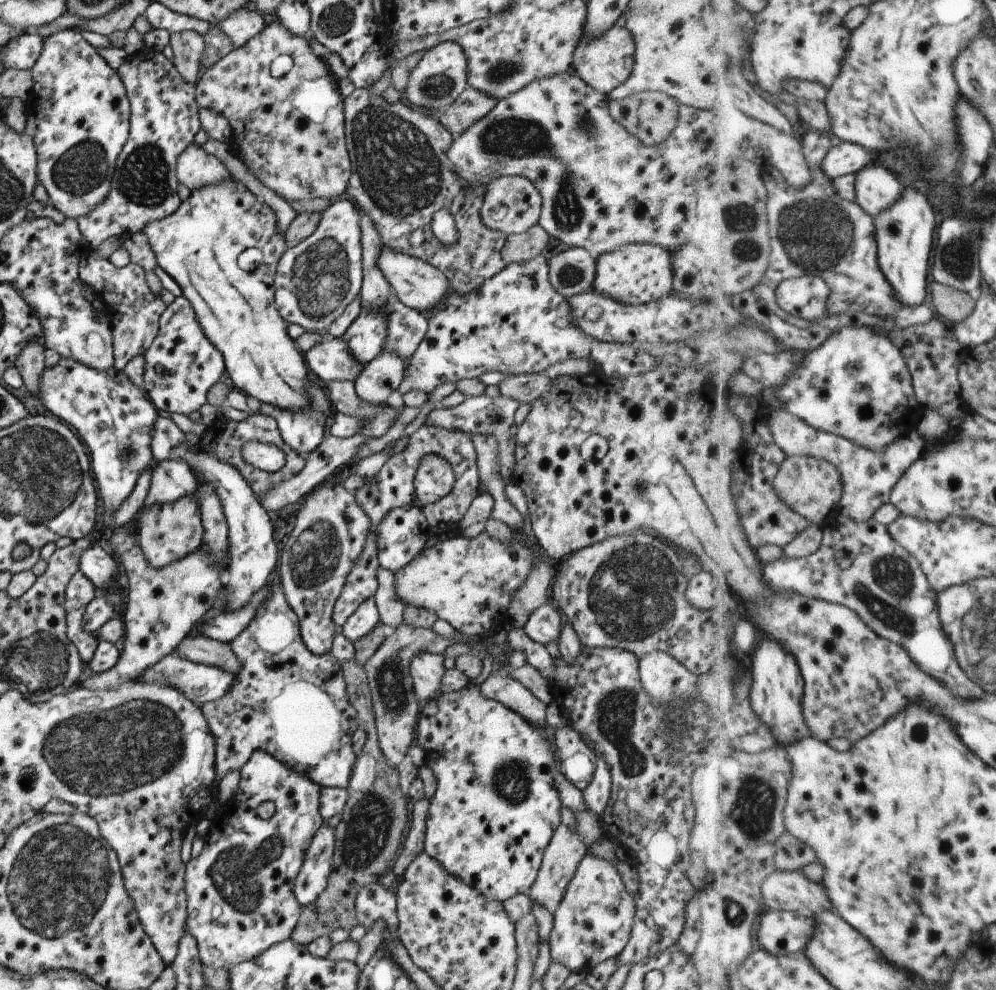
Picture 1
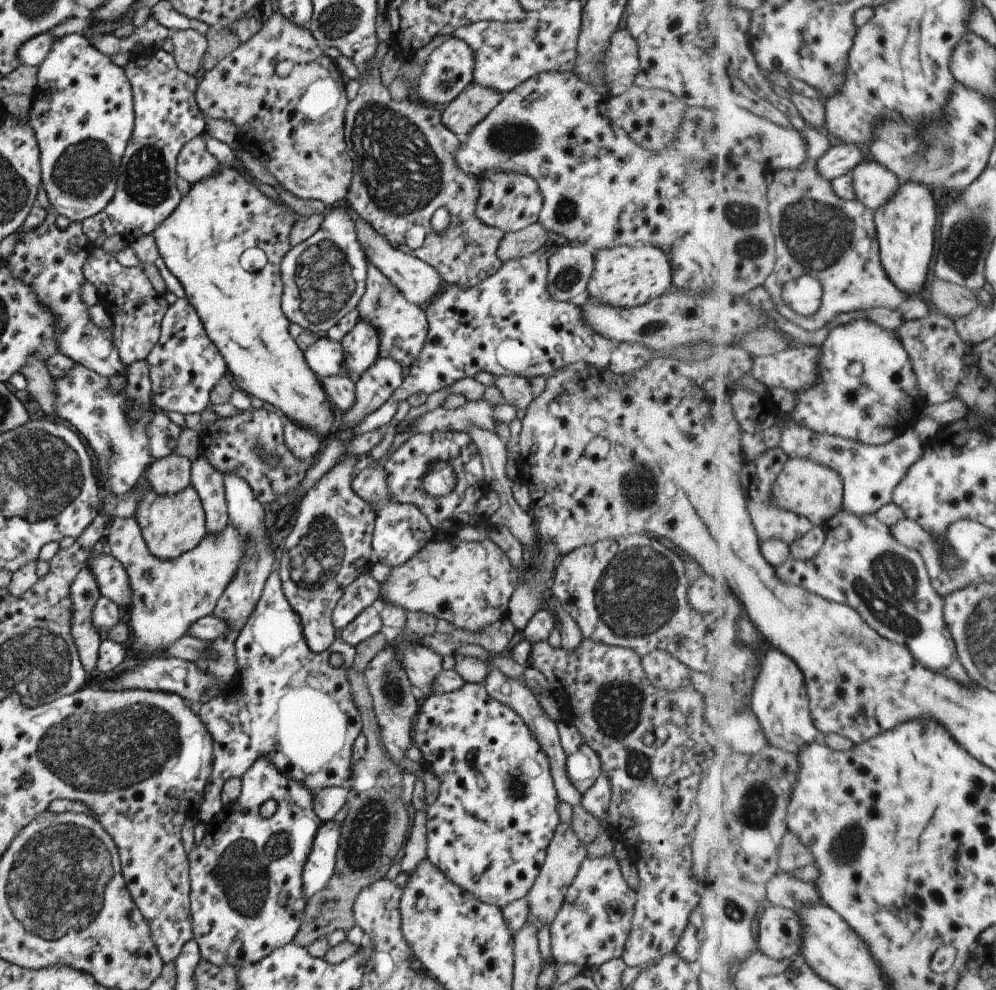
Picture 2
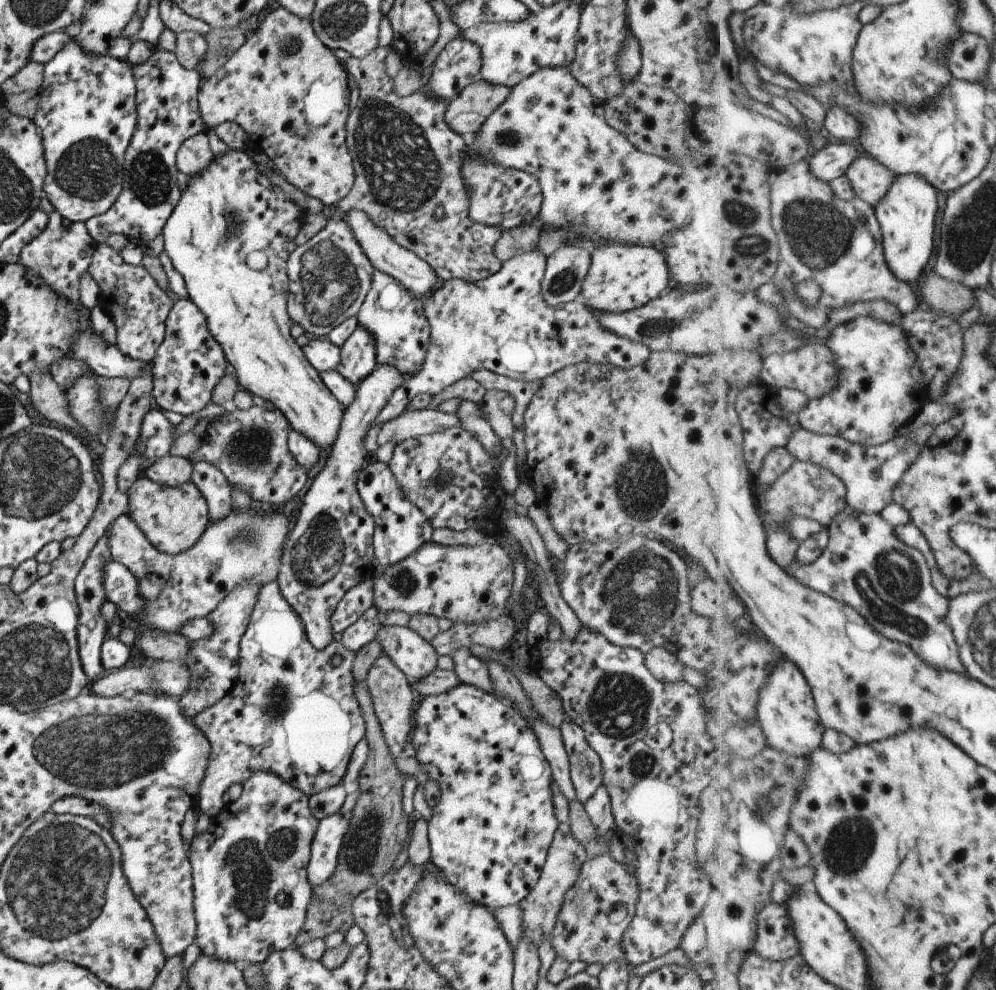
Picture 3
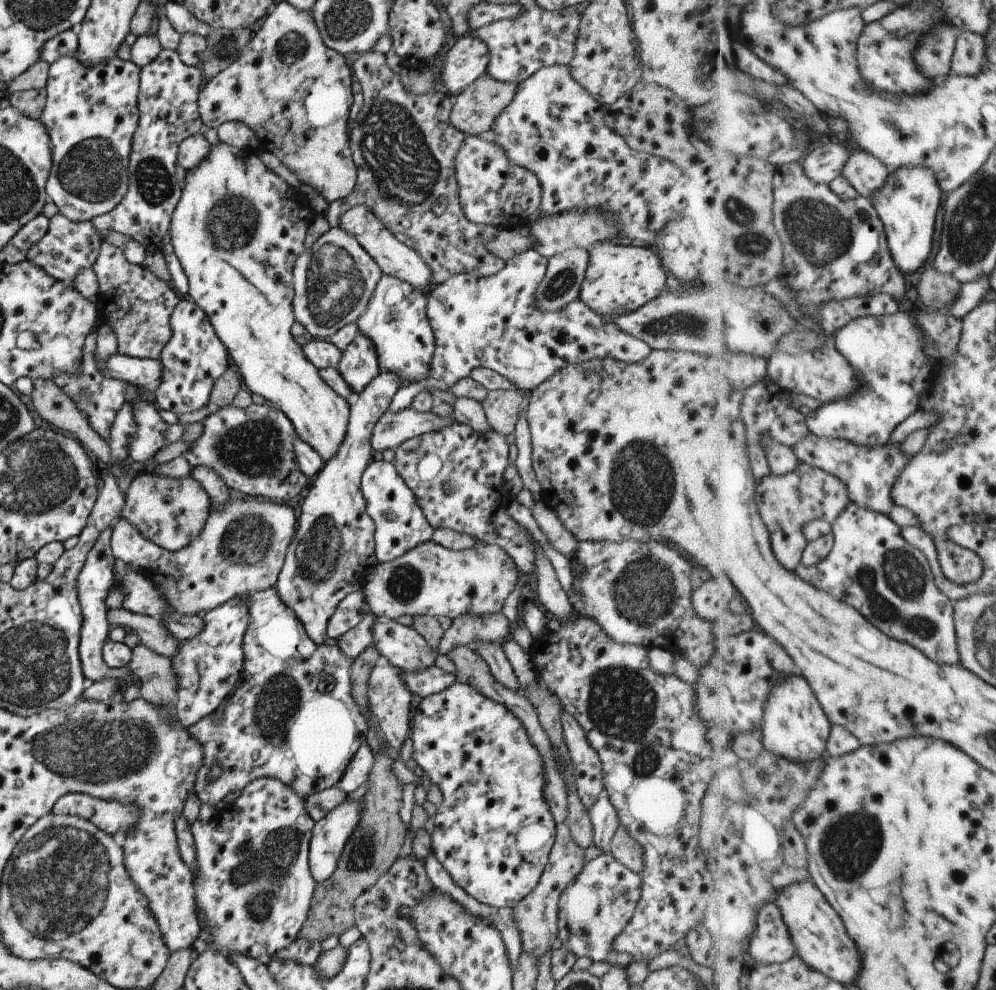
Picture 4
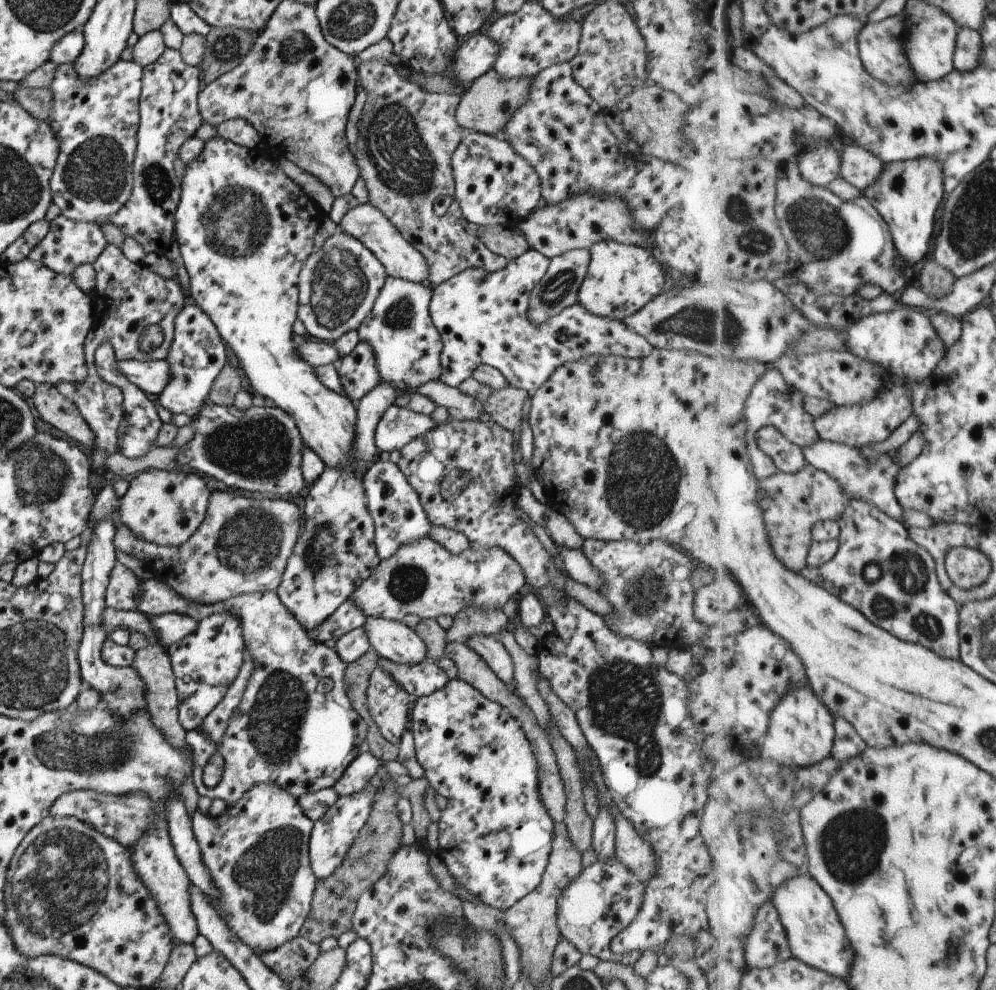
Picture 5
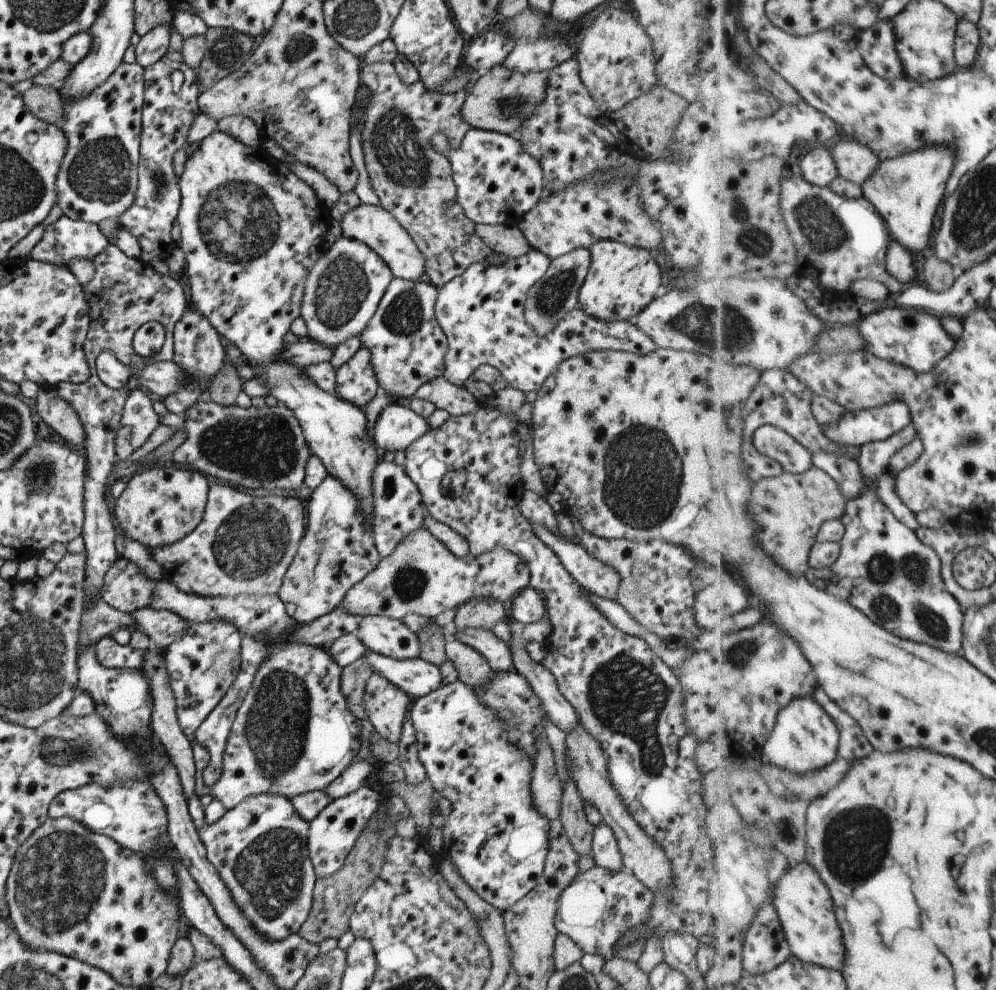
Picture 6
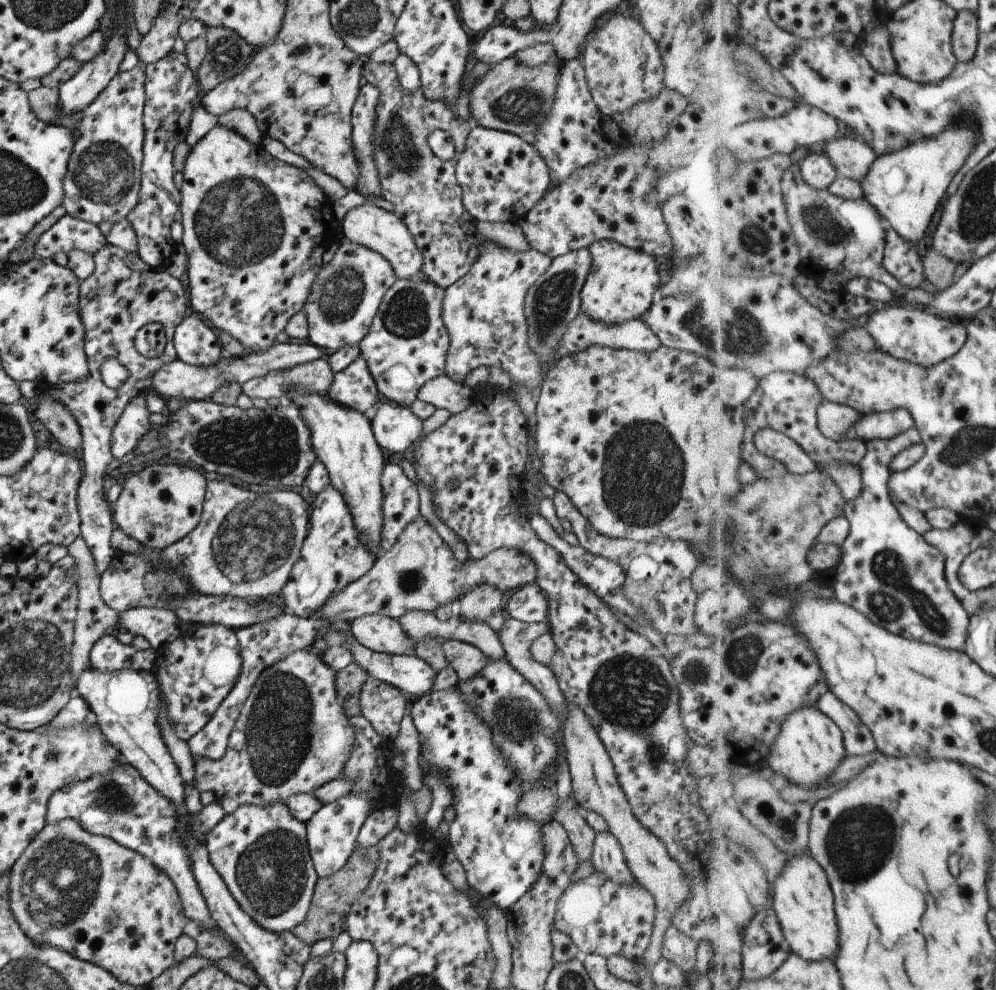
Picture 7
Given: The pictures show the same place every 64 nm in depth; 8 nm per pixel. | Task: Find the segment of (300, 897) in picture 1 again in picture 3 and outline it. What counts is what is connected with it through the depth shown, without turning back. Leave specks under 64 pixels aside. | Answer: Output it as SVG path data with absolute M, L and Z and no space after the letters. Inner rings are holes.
M337 811L318 821L306 866L312 888L323 884L333 874L343 835L350 824L348 816L350 813L344 815Z

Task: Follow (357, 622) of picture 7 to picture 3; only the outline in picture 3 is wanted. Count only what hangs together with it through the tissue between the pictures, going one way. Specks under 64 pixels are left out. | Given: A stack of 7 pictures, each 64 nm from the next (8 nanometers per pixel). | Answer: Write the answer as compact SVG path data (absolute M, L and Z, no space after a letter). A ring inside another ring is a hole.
M381 624L374 638L381 644L383 655L401 670L408 682L426 677L436 668L434 648L409 627Z

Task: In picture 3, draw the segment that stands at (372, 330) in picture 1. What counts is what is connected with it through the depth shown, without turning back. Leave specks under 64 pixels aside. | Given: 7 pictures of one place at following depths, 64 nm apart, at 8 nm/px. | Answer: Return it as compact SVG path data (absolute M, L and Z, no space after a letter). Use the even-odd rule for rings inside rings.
M359 325L340 346L340 361L334 368L357 386L377 366L373 337Z

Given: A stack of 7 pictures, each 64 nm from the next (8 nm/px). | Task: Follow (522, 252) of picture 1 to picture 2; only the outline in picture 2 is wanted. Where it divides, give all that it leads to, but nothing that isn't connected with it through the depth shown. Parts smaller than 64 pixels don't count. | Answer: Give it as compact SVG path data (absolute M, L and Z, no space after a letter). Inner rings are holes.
M538 222L516 231L506 232L497 245L497 258L505 262L527 256L543 248L545 240L545 230Z

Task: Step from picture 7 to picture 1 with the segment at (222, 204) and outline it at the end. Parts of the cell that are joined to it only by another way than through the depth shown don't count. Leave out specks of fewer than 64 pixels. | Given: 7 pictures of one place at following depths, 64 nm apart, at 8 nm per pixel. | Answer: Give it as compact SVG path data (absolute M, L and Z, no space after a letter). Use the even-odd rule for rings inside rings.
M231 179L219 186L203 186L191 191L173 214L162 220L145 222L141 234L147 238L156 265L175 281L182 297L189 302L203 336L221 354L225 379L231 387L278 409L307 412L309 396L305 394L305 384L313 377L306 368L296 342L287 336L288 324L279 318L273 306L273 274L285 246L283 234L277 232L273 212L241 182ZM253 247L263 254L263 264L257 270L243 272L237 266L237 257L245 249Z

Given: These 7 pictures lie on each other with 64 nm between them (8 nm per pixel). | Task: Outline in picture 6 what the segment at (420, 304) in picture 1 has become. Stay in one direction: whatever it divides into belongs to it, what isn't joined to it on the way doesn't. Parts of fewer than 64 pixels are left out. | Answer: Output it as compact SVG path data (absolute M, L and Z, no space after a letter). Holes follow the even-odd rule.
M359 203L349 209L340 220L343 237L363 243L389 267L392 275L415 281L424 272L423 255L417 250L409 233L383 207Z

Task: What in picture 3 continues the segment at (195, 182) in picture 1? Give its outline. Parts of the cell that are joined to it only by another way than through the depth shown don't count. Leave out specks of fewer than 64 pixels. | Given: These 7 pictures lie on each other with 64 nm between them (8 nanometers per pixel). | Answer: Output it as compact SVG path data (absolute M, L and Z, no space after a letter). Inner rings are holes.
M206 131L197 133L179 145L176 152L176 169L190 177L206 169L213 157Z

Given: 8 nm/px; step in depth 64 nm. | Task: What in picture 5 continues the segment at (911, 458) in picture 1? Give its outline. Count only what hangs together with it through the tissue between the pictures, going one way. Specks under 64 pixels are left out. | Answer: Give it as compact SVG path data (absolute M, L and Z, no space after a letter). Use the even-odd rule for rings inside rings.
M825 439L816 442L810 447L805 447L803 450L808 464L838 479L850 499L865 499L875 503L882 511L885 511L894 519L902 520L903 509L905 508L899 502L895 492L898 472L901 470L901 466L894 461L892 454L881 457L871 463L869 459L862 455L862 452L857 447Z

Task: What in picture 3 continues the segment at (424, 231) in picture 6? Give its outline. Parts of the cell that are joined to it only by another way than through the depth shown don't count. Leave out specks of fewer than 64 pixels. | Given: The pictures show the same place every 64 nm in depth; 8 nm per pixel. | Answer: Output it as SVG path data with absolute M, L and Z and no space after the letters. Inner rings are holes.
M375 47L371 52L368 52L364 57L356 59L350 57L345 62L342 62L343 68L345 68L348 78L351 83L355 83L359 90L359 100L355 109L350 110L345 121L345 142L351 155L352 167L354 170L354 181L351 190L343 197L339 202L336 202L330 209L327 210L329 218L336 221L344 218L347 211L360 210L363 211L380 229L383 229L399 246L405 247L407 250L416 254L420 259L423 259L436 274L436 277L442 281L448 281L449 279L462 278L464 281L478 281L485 277L497 272L501 268L501 261L492 253L492 246L499 238L501 228L491 225L484 225L481 223L473 222L468 215L468 198L470 195L466 190L463 179L460 177L460 154L465 146L461 135L457 134L454 130L451 130L450 126L444 121L444 112L447 108L447 100L440 99L439 97L433 97L428 91L421 91L413 93L406 97L399 97L395 95L393 91L393 79L389 78L385 73L385 67L383 65L383 59L385 58L387 47ZM437 204L443 206L443 216L436 220L433 217L433 209ZM419 230L421 232L421 240L415 240L411 236L411 232Z

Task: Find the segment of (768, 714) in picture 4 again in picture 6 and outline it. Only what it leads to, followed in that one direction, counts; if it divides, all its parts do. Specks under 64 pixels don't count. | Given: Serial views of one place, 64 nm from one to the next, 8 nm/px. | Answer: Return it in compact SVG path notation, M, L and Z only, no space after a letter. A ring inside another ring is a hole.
M814 697L798 698L778 714L774 733L755 756L757 762L775 764L797 774L807 774L825 769L835 762L840 754L841 732L831 715Z

